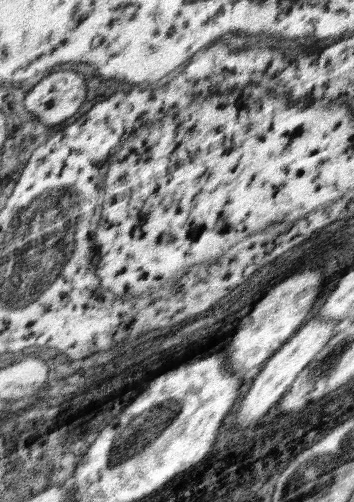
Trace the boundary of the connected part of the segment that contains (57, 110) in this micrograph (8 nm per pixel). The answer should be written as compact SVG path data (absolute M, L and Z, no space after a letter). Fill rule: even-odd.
M61 70L39 82L25 104L43 124L55 126L79 110L85 102L85 94L85 76L73 70Z

